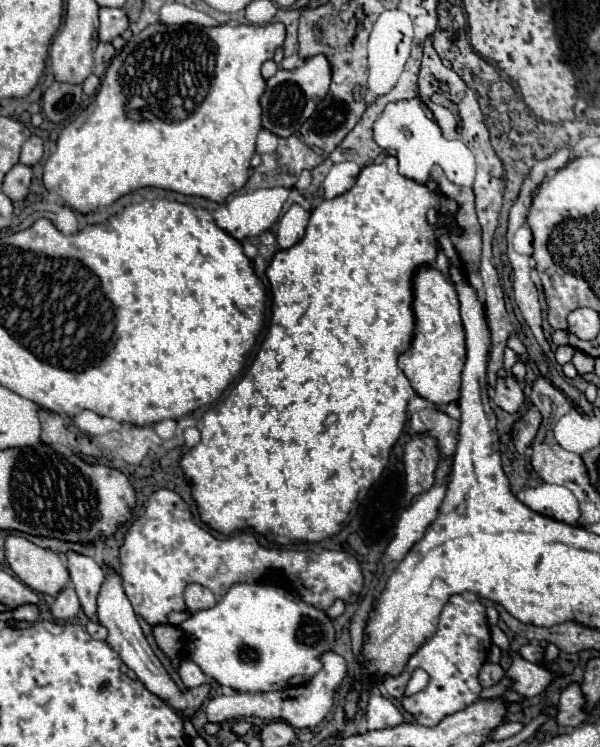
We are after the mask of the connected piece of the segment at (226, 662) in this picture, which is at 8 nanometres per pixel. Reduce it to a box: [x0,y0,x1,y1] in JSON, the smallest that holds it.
[179,584,335,692]

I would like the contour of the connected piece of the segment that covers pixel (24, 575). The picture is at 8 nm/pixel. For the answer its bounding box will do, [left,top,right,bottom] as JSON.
[5,536,69,596]

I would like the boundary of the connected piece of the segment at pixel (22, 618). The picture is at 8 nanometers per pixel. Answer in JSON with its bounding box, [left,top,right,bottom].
[13,604,39,622]

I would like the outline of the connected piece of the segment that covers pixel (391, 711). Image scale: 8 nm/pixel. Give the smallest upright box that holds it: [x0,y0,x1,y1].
[367,690,403,730]

